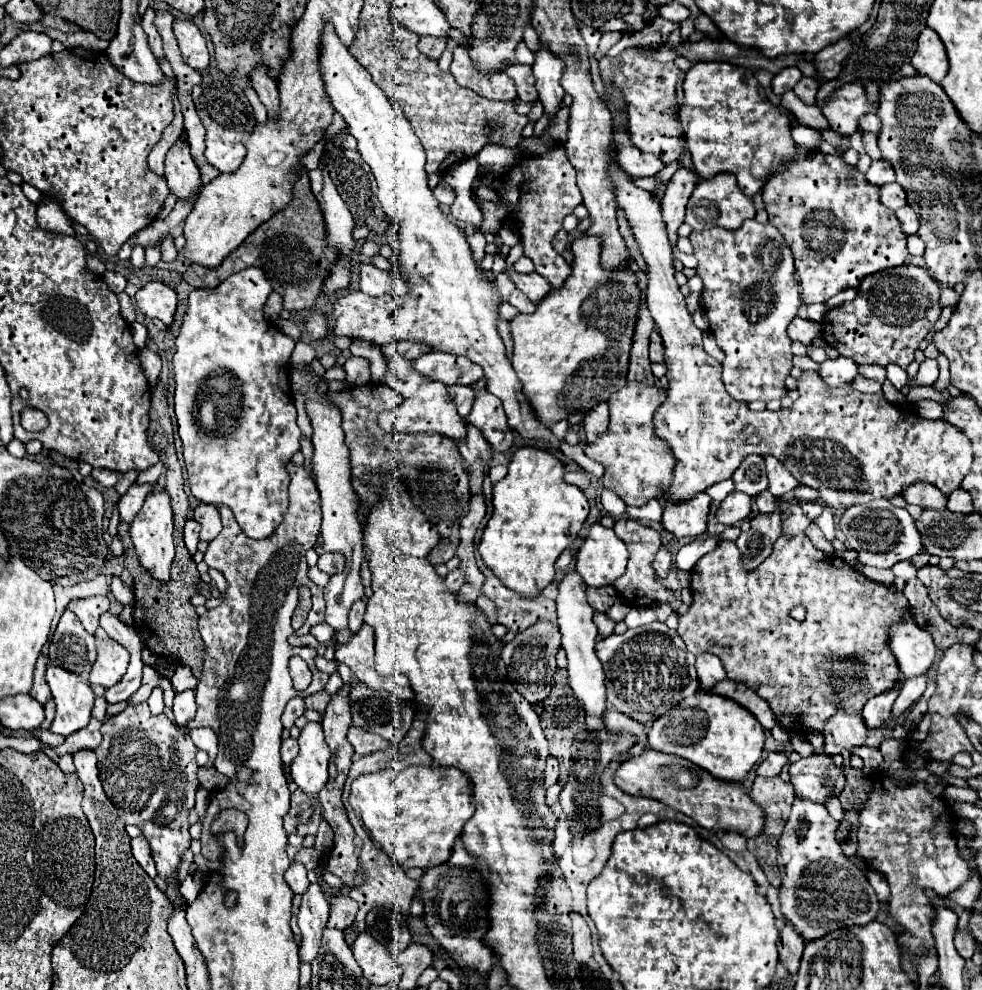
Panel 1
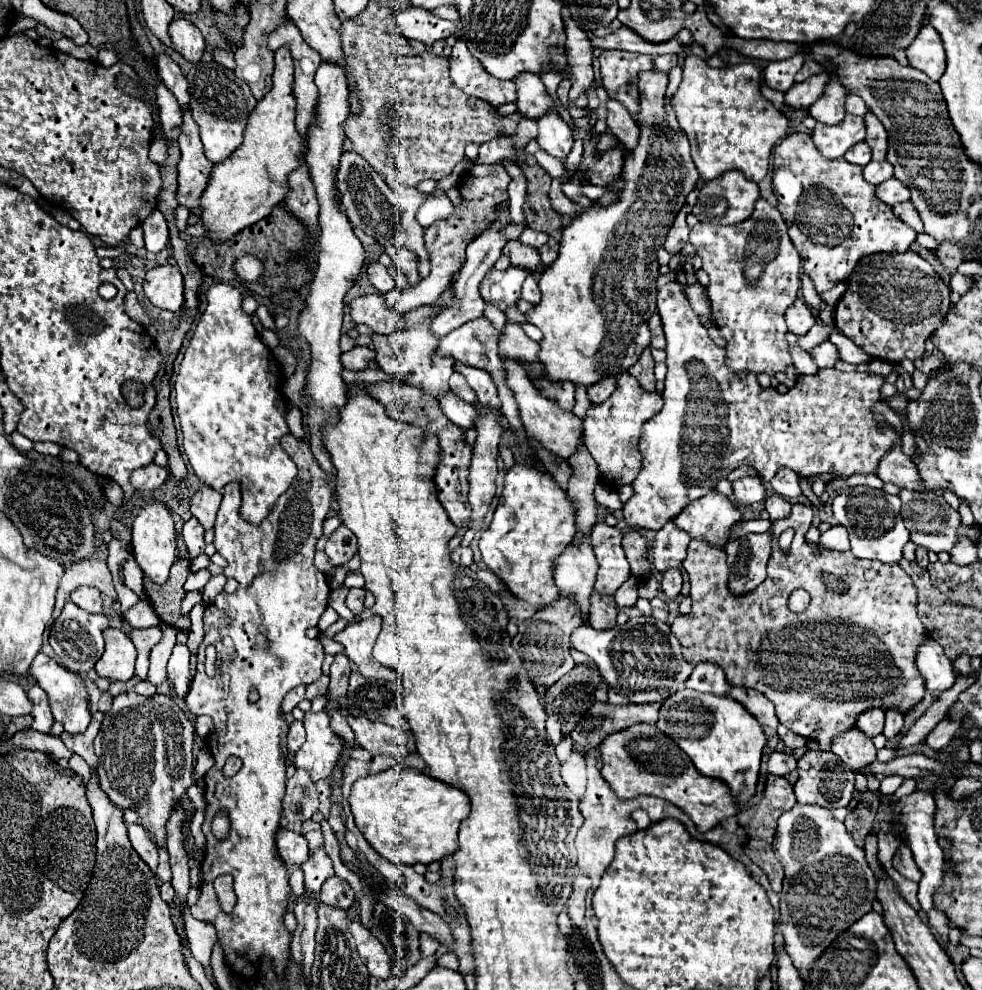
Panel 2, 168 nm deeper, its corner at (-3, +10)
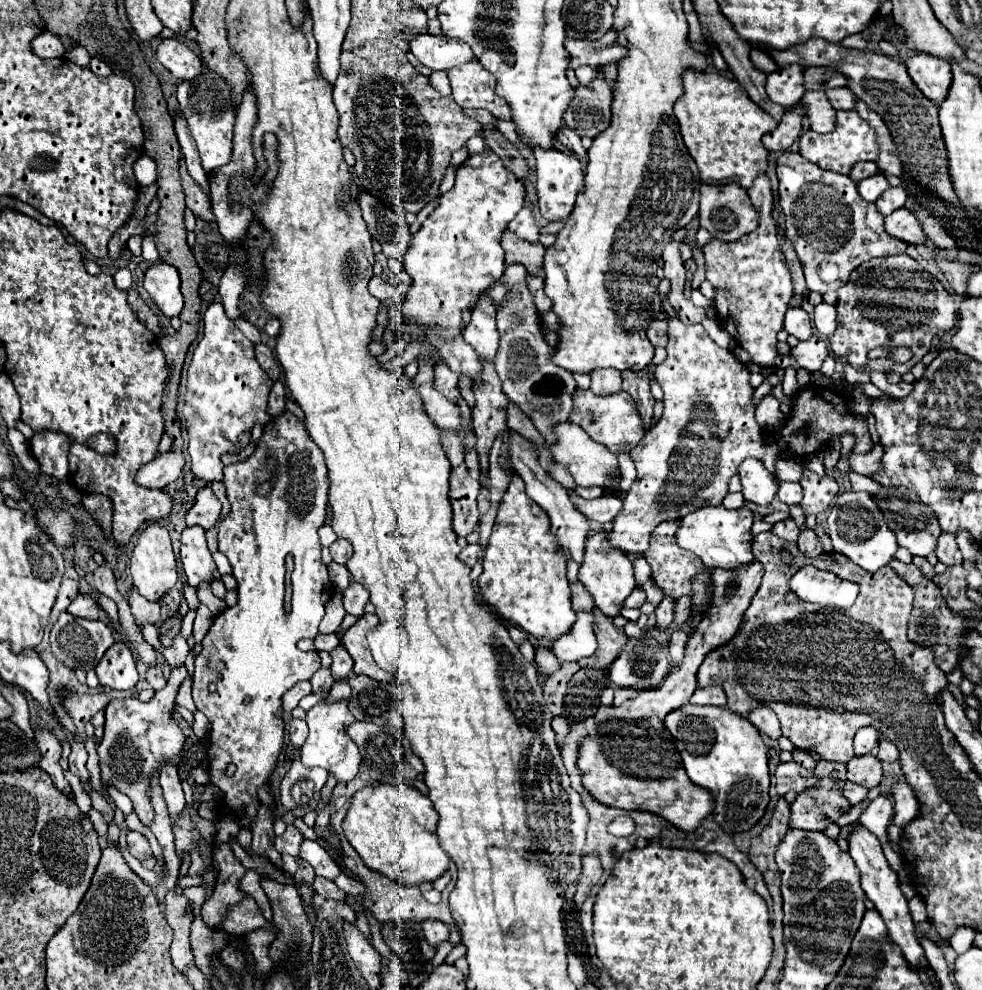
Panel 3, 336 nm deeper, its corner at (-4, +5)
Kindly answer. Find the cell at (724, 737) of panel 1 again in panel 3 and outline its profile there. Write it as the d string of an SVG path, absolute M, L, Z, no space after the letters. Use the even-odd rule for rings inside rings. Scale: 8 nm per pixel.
M686 703L664 719L680 751L686 775L714 799L714 819L728 833L750 831L768 807L770 769L766 745L756 727L742 715L722 707L700 707Z

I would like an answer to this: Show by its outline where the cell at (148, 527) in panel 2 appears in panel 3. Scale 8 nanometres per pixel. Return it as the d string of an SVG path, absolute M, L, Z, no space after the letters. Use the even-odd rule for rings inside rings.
M150 523L144 529L144 533L140 533L132 559L130 559L130 573L132 573L132 585L148 601L160 601L176 585L176 581L178 581L176 557L174 557L172 545L170 545L168 529L164 529L164 525Z

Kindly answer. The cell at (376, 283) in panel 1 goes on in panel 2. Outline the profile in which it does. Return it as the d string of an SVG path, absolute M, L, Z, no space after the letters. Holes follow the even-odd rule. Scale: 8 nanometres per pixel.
M371 262L371 264L367 266L367 274L369 274L369 282L371 282L379 292L383 292L383 294L391 292L391 290L397 286L395 280L393 280L393 276L389 274L389 270L387 270L381 262Z

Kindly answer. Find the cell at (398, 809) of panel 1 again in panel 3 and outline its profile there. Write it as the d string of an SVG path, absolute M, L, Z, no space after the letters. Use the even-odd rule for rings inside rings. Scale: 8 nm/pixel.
M370 785L352 799L342 823L344 835L364 865L402 887L416 887L424 881L436 881L450 865L448 853L438 845L438 815L432 801L412 787Z

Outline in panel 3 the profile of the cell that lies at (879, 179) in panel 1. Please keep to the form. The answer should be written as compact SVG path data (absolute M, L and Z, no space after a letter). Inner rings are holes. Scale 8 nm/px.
M882 173L872 175L868 179L862 179L858 183L858 193L860 193L860 197L864 201L876 201L886 189L888 189L888 181L886 181L886 177Z

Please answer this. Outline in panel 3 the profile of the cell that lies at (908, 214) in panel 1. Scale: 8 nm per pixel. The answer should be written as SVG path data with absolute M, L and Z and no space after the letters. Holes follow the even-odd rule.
M904 207L890 213L888 217L884 217L884 229L888 231L888 235L904 241L904 243L924 243L926 241L926 235L916 219L914 213L906 211Z

